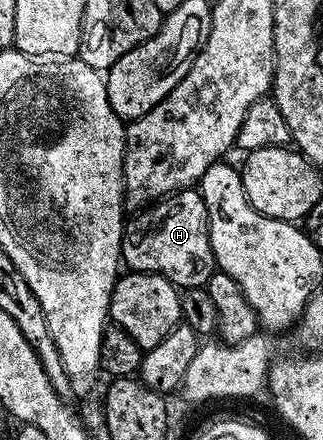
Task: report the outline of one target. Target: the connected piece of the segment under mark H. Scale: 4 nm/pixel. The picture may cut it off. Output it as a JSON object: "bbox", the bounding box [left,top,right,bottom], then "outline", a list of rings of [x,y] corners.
{"bbox":[122,189,216,289],"outline":[[[183,189],[139,210],[122,233],[122,263],[131,272],[162,275],[179,289],[205,287],[214,276],[216,264],[210,240],[208,209],[198,189]]]}

